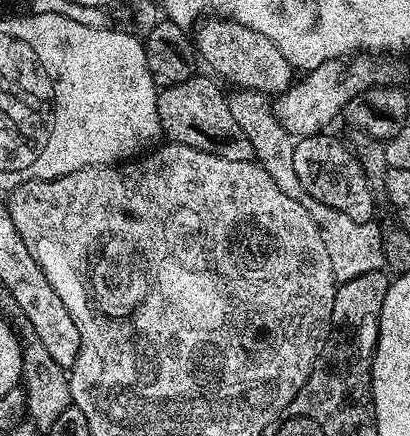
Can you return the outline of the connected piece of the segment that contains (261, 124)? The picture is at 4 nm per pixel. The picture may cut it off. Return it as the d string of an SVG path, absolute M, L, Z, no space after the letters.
M237 88L232 92L233 94L227 95L230 112L234 120L238 120L242 132L250 136L250 144L256 153L255 161L267 172L270 180L274 180L274 184L278 184L278 188L286 192L286 196L298 200L298 204L302 204L302 208L310 212L314 224L320 229L322 244L326 244L326 252L330 252L330 264L334 268L337 283L354 280L354 276L363 276L366 272L381 269L385 265L381 227L376 227L375 221L350 220L350 216L342 216L342 212L322 204L322 200L314 200L314 196L310 196L310 192L306 192L306 188L298 184L298 176L294 176L296 139L290 132L286 132L286 128L280 123L269 95Z

